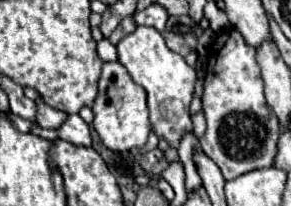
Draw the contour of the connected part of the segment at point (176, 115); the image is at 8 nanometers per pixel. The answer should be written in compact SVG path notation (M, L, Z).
M137 27L117 45L119 61L125 65L135 83L147 91L147 105L151 113L151 125L157 137L165 139L173 149L179 147L183 135L193 131L189 103L195 89L197 73L185 63L185 59L165 45L163 35L155 27Z

